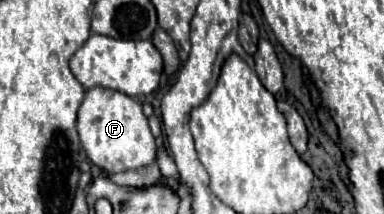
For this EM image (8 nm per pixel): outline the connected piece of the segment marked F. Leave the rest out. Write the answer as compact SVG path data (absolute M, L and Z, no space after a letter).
M87 90L77 114L77 132L89 160L107 172L131 172L151 166L157 144L149 130L141 104L117 90Z

